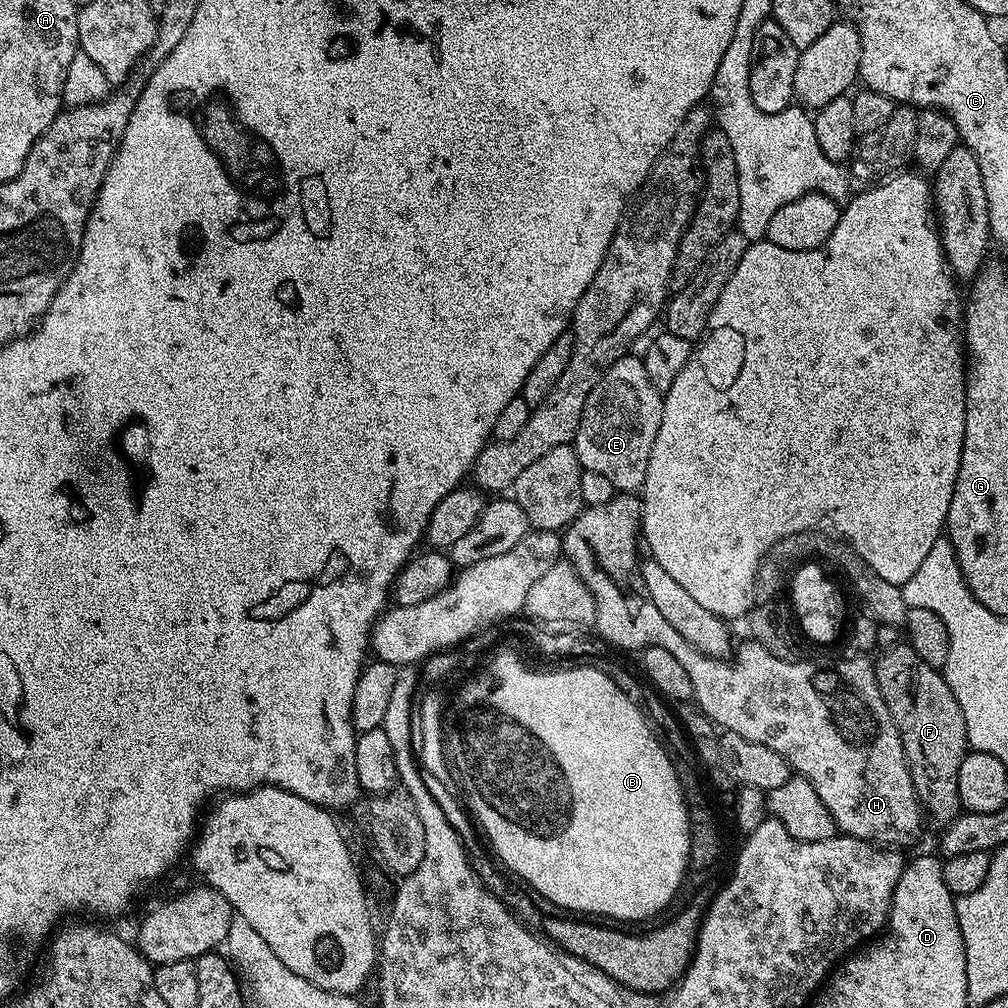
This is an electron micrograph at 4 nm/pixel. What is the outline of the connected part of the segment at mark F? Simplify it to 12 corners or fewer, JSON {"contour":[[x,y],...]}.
{"contour":[[897,642],[874,660],[916,797],[943,826],[962,811],[969,751],[941,669]]}

